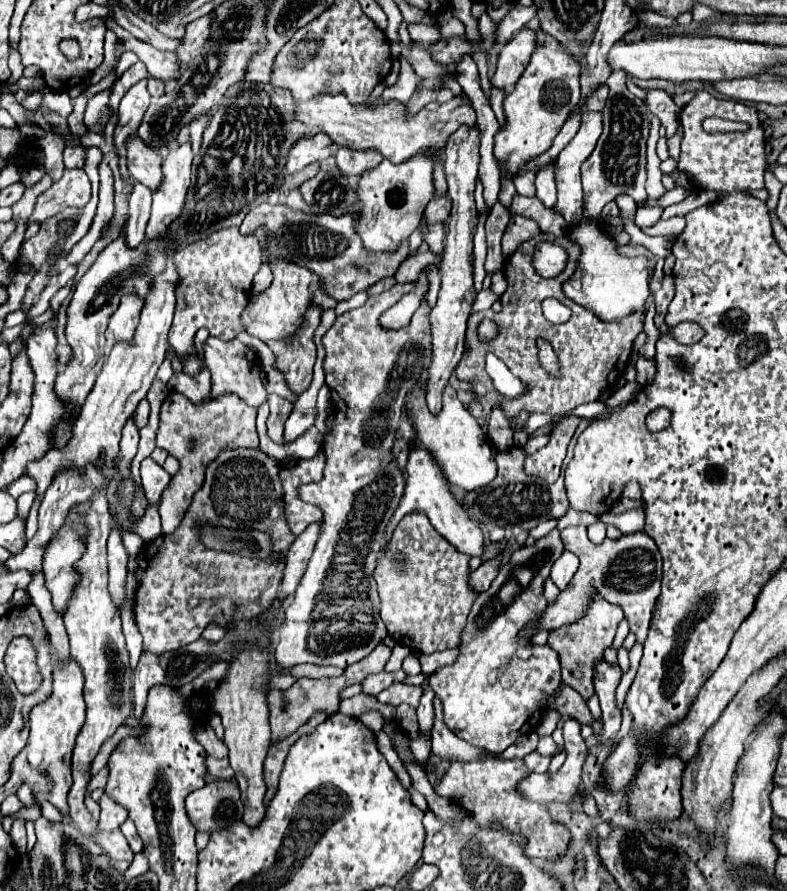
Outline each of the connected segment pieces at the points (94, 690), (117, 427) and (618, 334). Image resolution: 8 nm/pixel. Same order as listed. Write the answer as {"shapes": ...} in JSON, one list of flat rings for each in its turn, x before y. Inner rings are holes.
{"shapes":[[[95,494,91,498,91,508,83,514,83,524,87,528,87,552,81,562,77,562,77,570,81,572,81,584,77,586,71,604,65,614,65,628,71,642,71,656,79,662,85,676,85,702,87,702,87,718,79,730,73,748,73,786,69,790,69,822,87,838,91,838,97,830,97,822,91,818,83,804,85,786,89,782,89,764,97,756,105,738,109,738,127,716,131,716,129,690,131,690,131,668,129,654,125,648,125,638,121,632,121,618,115,614,115,606,111,606,111,596,107,594,107,550,105,542,113,530,115,522,107,508,105,494]],[[169,260,165,272,155,278,155,282,151,284,151,292,145,298,145,306,141,310,141,322,135,330,135,338,131,342,131,346,123,346,123,344,115,344,111,354,107,356,103,370,91,390,91,394,87,396,87,402,81,408,81,414,75,422,75,430,73,430,73,438,69,442,69,446,65,450,47,450,43,454,43,458,29,462,27,464,27,474,35,478,37,482,37,494,43,496,43,492,47,490,47,486,51,484,53,476,57,474,57,470,67,468,67,466,85,466,87,462,91,462,93,466,97,464,97,458,101,452,105,452,105,460,107,460,107,468,103,468,103,474,107,478,113,478,113,460,119,452,119,440,121,440,121,428,123,422,131,416,131,412,137,408,139,400,145,398,147,390,151,388,157,368,161,366,161,362,165,360,165,354,169,350,169,342,167,342,167,332,173,320,173,310,175,310,175,282,177,282,177,274,175,274,175,266]],[[539,234,527,242,523,242,519,246,519,250,505,262,505,278,509,282,505,294,503,294,503,310,501,312,489,312,489,310,483,310,483,312,475,312,469,316,469,322,467,322,467,350,459,362,459,366,455,368,455,376,457,380,461,382,467,382,471,388,475,386,483,386,485,392,483,394,477,394,473,390,473,398,467,406,467,410,477,418,481,420,483,418,483,402,489,400,489,402,497,402,501,406,501,412,505,414,505,418,513,424,517,420,517,416,521,412,545,412,545,414,551,414,557,418,557,422,551,424,551,432,549,432,549,442,547,446,539,448,535,454,527,456,525,464,523,464,523,470,525,474,529,476,537,476,537,478,543,478,547,482,555,482,557,476,559,476,559,470,561,470,561,462,565,458,565,452,567,452,567,444,579,424,579,416,569,416,579,404,585,404,585,402,595,402,605,390,609,390,619,374,625,370,625,364,629,360,629,354,631,354,631,344,635,340,635,336,643,330,643,314,631,314,631,318,625,318,623,322,611,322,611,326,607,326,605,322,599,322,599,318,595,318,595,314,591,314,591,310,583,310,581,306,575,306,575,302,571,302,569,298,565,298,563,290,561,290,561,282,567,280,573,270,575,270,575,262,577,262,577,256,579,256,579,248,565,236,557,238,557,236,549,236,549,234],[539,242,557,242,565,248,567,252,567,266,565,270,555,276,555,278,543,278,535,272,533,268,533,254,535,254,535,246],[545,298,557,298,561,304,565,304,567,308,571,308,571,318,565,322,565,324,553,324,549,322,543,312,541,312,541,302],[483,318,491,318,499,324,499,336,487,344,479,342,475,330,477,330,477,324,483,320],[535,338,545,338,553,344,557,356,559,356,559,362,561,362,561,374,563,378,549,378,543,368,539,366,539,360,537,360,537,350,535,350],[493,352,497,358,501,358,509,370,523,382,525,386,525,392,517,398,509,398,509,396,503,396,495,390,493,386,493,380,489,378,487,370,485,370,485,356]]]}

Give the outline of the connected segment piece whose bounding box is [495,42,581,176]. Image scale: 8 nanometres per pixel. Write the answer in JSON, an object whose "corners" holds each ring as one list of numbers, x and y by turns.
{"corners":[[545,42,535,48,529,66,521,74,515,88,505,96,503,108,507,126,495,136,495,158,497,162,507,164,511,176,523,162,527,162,531,156,543,154,553,144,569,112,581,100,579,76,581,64,559,42]]}

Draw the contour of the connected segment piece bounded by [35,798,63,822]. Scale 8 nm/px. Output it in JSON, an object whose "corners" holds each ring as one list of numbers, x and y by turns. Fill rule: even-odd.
{"corners":[[35,798,35,800,37,800,37,806,43,808,43,816,45,816,47,820,51,820,51,822,63,822,63,814,61,814,51,802,39,800,39,798]]}

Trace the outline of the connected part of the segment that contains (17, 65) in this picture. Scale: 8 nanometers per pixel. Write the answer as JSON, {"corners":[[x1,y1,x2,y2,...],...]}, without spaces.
{"corners":[[11,50,9,54,9,66,11,66,11,82,13,80,19,80,21,74,23,74,23,64,21,64,21,58,19,58,19,52,17,50]]}

